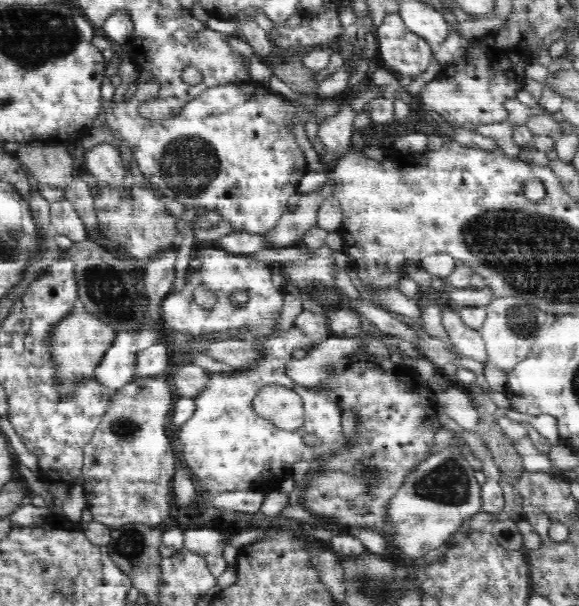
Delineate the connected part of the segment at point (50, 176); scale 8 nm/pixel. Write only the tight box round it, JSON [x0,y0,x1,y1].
[16,144,76,189]

